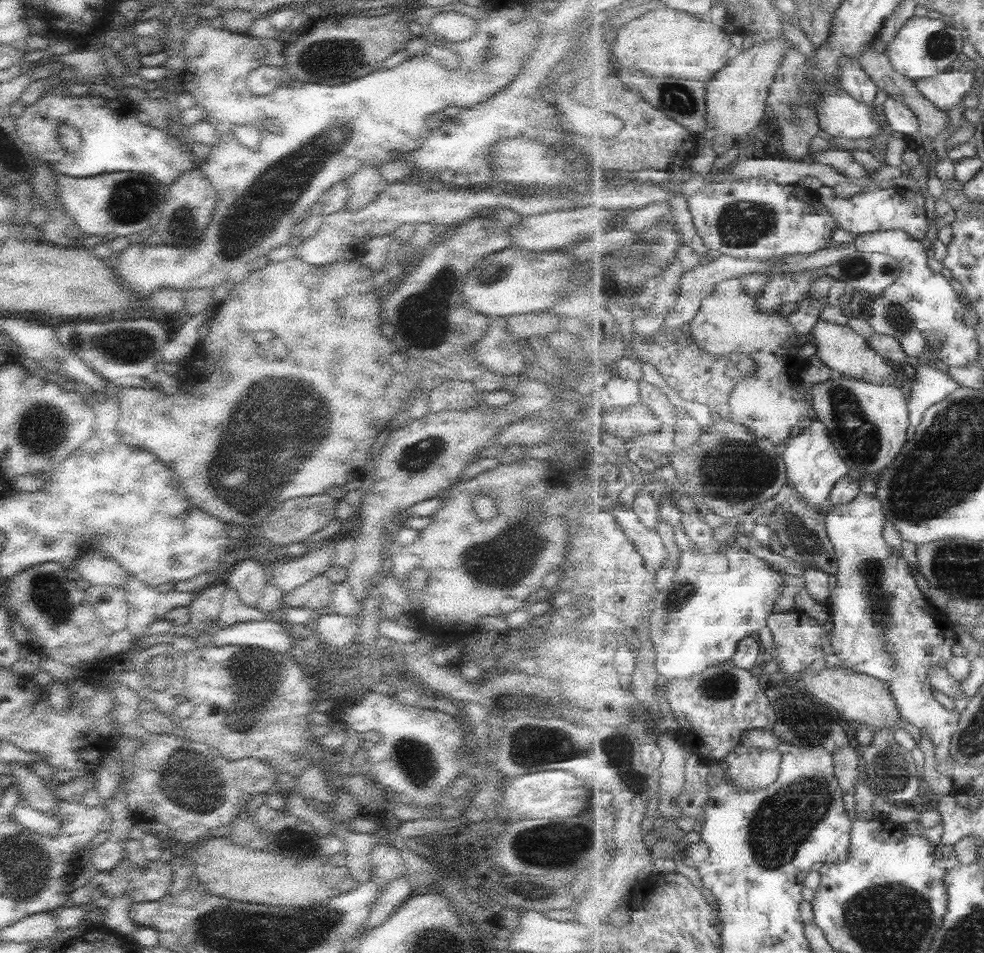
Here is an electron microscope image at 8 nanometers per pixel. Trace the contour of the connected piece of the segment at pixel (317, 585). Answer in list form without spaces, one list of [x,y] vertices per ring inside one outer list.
[[[326,573],[318,574],[284,595],[283,606],[306,606],[314,614],[321,613],[322,608],[329,606],[334,585]]]

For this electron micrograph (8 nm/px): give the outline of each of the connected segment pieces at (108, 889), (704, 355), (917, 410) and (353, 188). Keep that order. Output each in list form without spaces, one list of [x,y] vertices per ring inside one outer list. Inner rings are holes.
[[[124,856],[115,866],[112,866],[108,871],[97,872],[85,886],[72,890],[68,895],[70,901],[73,901],[73,906],[84,904],[88,907],[99,897],[109,897],[111,899],[129,895],[133,903],[151,902],[159,900],[167,895],[169,885],[173,879],[173,871],[170,867],[170,861],[161,862],[158,858],[152,861],[147,861],[146,867],[140,869],[131,859]]]
[[[665,328],[649,338],[635,336],[633,342],[635,352],[627,352],[638,363],[649,362],[657,368],[664,382],[675,390],[680,398],[701,402],[711,408],[713,420],[721,422],[729,418],[729,394],[733,392],[735,384],[745,376],[754,376],[756,361],[752,356],[735,353],[729,356],[713,356],[711,353],[699,348],[695,340],[687,332],[665,332]]]
[[[920,364],[915,369],[913,388],[908,393],[908,410],[911,424],[916,429],[931,406],[945,401],[945,398],[953,395],[962,384],[953,380],[948,373],[935,368],[935,365]]]
[[[366,164],[355,171],[347,184],[348,199],[344,206],[347,210],[356,210],[367,206],[384,189],[386,182],[378,166]]]

